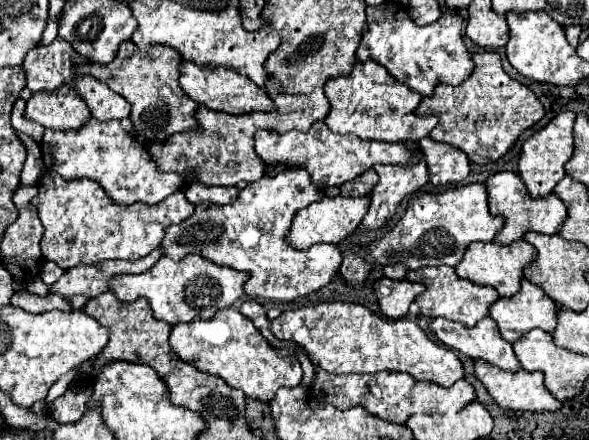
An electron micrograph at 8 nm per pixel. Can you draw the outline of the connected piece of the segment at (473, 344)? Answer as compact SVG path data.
M491 317L481 319L475 327L467 327L463 323L455 323L447 319L435 319L431 323L431 329L435 331L441 343L461 351L471 359L483 359L505 371L521 369L513 345L499 335L497 323Z

